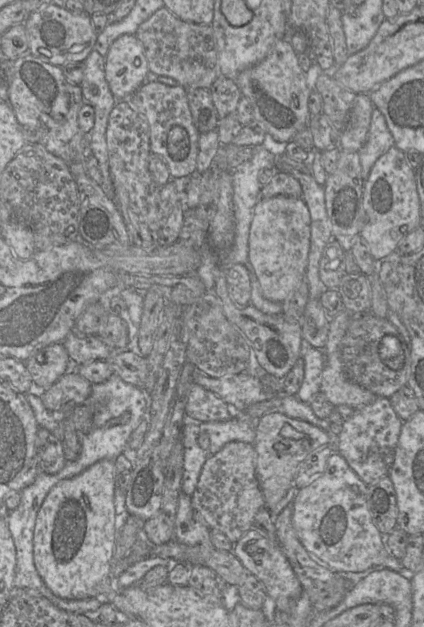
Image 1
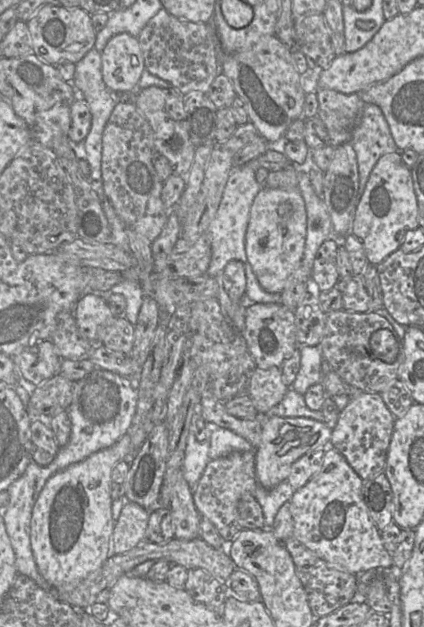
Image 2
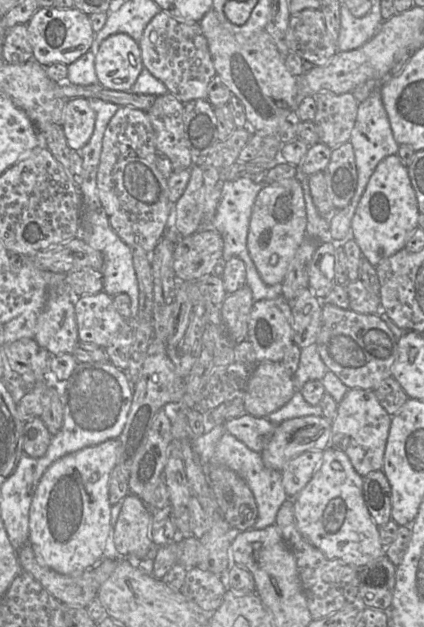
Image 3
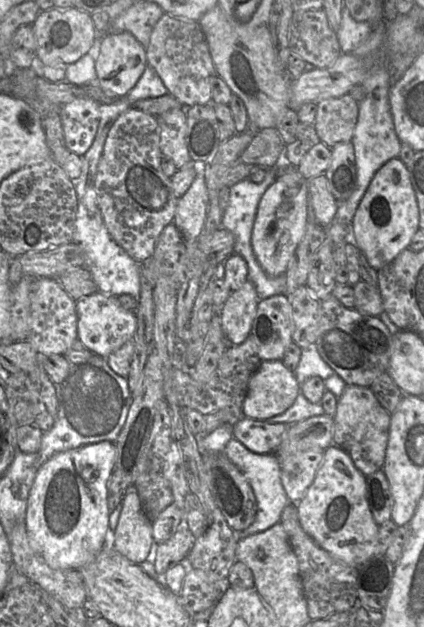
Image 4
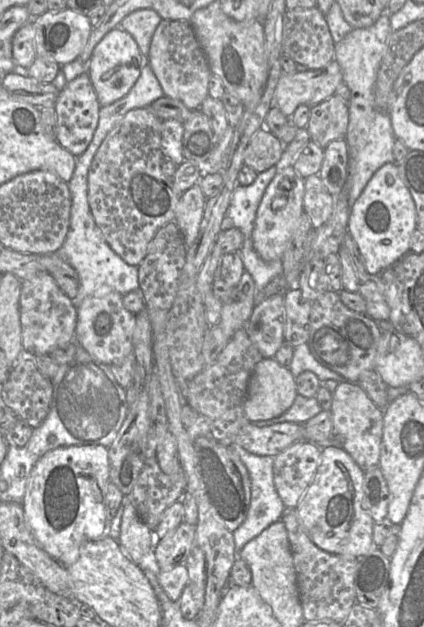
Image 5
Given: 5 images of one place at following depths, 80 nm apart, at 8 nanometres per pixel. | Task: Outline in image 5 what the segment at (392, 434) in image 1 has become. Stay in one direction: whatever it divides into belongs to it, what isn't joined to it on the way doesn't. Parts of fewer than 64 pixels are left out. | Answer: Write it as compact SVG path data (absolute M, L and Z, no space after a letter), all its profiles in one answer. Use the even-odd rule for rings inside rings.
M344 381L332 392L330 411L334 443L340 445L362 470L379 467L384 410L376 406L358 383Z

